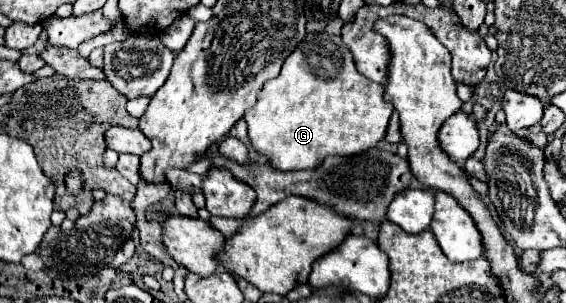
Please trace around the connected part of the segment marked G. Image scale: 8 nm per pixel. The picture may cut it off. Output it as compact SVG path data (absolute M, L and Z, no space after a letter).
M326 32L306 34L304 42L286 58L282 72L264 84L258 102L244 116L252 148L274 170L310 170L316 168L328 154L352 156L374 148L384 136L394 106L384 102L384 86L362 76L352 60L350 50L342 44L340 36Z

